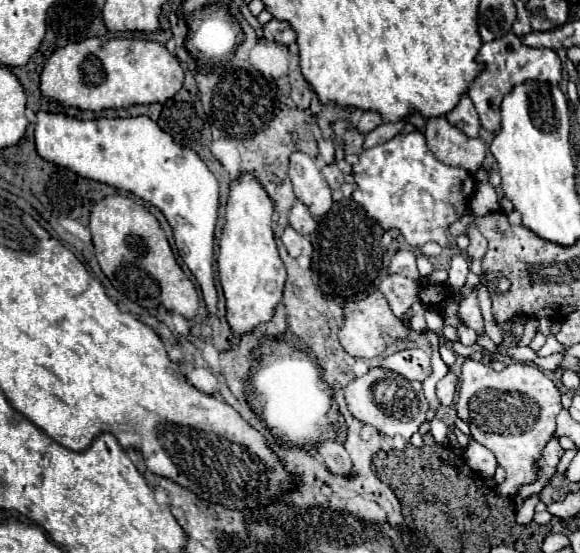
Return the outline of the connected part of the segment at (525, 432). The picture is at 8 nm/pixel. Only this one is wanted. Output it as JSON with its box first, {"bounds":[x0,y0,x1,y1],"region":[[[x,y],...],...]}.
{"bounds":[457,358,561,498],"region":[[[465,358],[461,366],[461,388],[457,396],[457,416],[469,424],[471,428],[471,438],[483,446],[487,446],[501,468],[505,468],[507,478],[503,484],[497,486],[497,492],[501,496],[513,498],[521,486],[533,484],[537,480],[537,460],[545,448],[545,444],[551,440],[555,434],[555,418],[561,412],[561,390],[559,386],[547,378],[539,368],[525,364],[525,362],[513,362],[501,372],[485,366],[483,362]]]}

